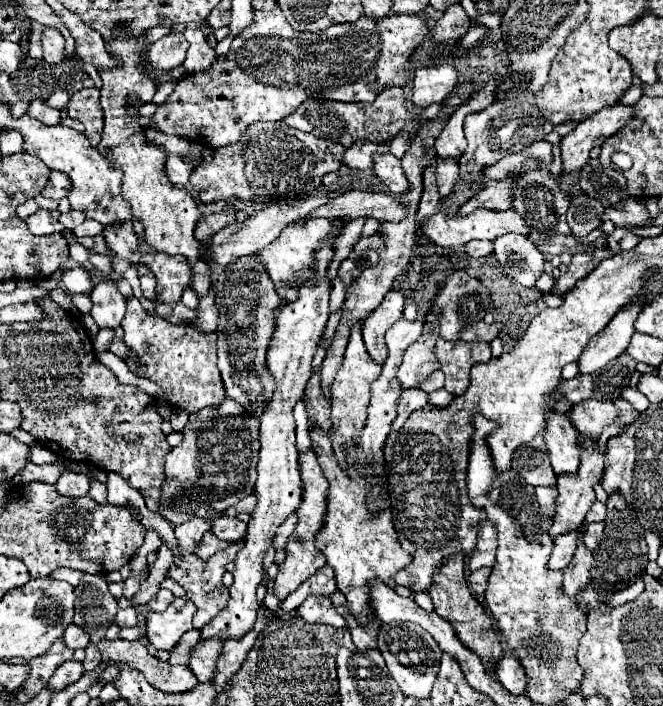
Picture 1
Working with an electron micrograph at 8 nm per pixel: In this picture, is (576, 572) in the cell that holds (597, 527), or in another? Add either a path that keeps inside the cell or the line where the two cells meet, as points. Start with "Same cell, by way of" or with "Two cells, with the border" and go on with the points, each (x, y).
Two cells, with the border (585, 525), (586, 531), (584, 532), (583, 537), (584, 544), (591, 551), (593, 551)

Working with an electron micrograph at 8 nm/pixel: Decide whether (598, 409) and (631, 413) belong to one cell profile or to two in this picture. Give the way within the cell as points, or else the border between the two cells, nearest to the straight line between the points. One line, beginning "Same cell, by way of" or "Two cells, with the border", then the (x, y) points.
Two cells, with the border (597, 441), (604, 428), (612, 424), (618, 416), (612, 399)

